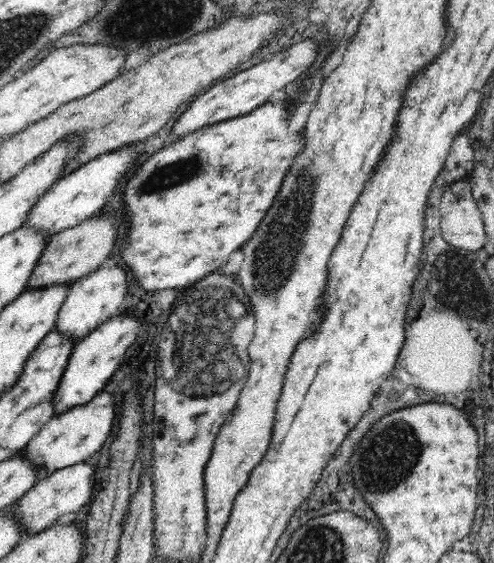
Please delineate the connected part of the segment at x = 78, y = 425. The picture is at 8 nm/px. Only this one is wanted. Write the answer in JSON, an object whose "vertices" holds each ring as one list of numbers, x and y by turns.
{"vertices":[[103,390,84,405,56,415,27,443,25,453,41,469,43,475,56,469,87,461,98,455,102,445,114,435,116,427,116,396]]}

